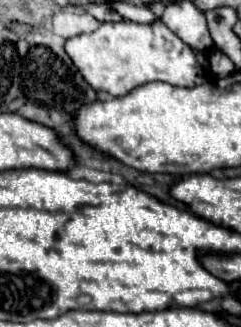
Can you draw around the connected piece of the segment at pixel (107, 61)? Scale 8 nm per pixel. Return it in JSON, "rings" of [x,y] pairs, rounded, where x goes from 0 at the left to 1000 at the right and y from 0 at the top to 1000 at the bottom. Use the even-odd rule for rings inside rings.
{"rings":[[[544,64],[419,70],[386,101],[336,101],[278,119],[270,162],[303,180],[303,199],[320,205],[336,235],[394,278],[436,278],[469,297],[519,291],[544,272],[627,248],[676,248],[726,266],[817,266],[876,242],[859,168],[801,162],[668,64],[643,64],[635,76]],[[817,174],[851,174],[851,199]]]}

